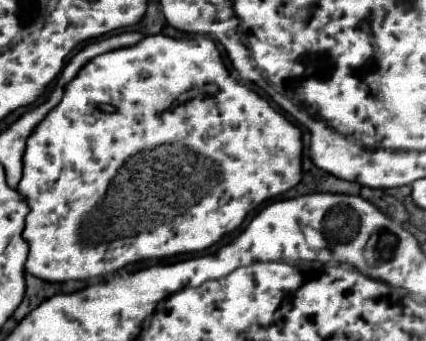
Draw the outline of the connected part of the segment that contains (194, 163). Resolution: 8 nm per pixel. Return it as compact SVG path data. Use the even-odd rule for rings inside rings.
M151 35L151 37L145 37L141 43L133 45L133 47L125 47L125 49L117 49L117 51L111 51L111 53L105 53L105 55L99 55L95 57L93 61L89 61L81 71L79 75L67 85L65 89L65 95L63 95L63 101L35 127L35 131L31 133L31 137L27 139L27 151L25 151L25 157L23 157L23 179L21 179L21 185L17 187L17 191L21 191L23 197L27 197L29 201L29 215L25 219L25 231L23 231L23 239L29 243L31 251L29 251L29 259L27 259L27 273L35 275L35 277L41 277L45 281L71 281L71 279L77 279L77 281L85 281L85 279L93 279L93 277L105 277L113 271L119 271L127 265L133 265L133 263L139 263L139 261L159 261L159 259L167 259L171 255L185 255L185 253L199 253L199 251L205 251L207 247L215 245L221 237L225 237L227 233L231 233L233 229L237 229L243 219L247 217L249 211L253 211L255 207L259 207L263 201L269 201L285 191L289 191L291 187L295 187L299 181L301 181L301 151L303 151L303 143L301 143L301 131L299 127L295 127L289 119L285 119L279 111L275 111L267 99L259 97L255 91L251 91L249 87L241 85L229 71L227 67L223 65L223 59L221 59L221 53L215 45L215 41L211 41L209 37L203 37L203 35L197 35L197 37L187 37L187 39L171 39L171 37L165 37L165 35Z

